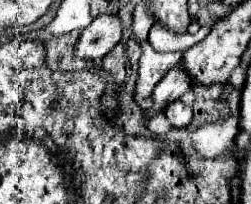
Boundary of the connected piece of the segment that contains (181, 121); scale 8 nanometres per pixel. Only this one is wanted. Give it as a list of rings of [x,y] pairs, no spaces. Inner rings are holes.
[[[188,90],[178,102],[174,102],[168,108],[166,118],[168,118],[168,122],[170,122],[172,128],[176,128],[176,130],[188,128],[188,124],[192,122],[192,102],[194,102],[194,92]]]

